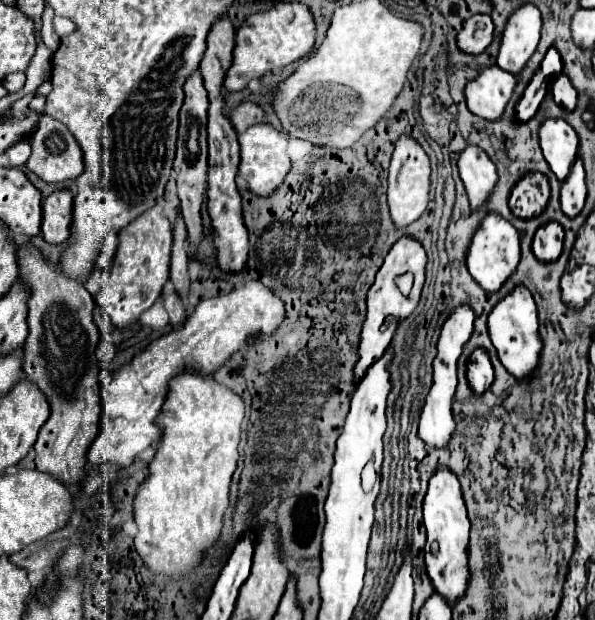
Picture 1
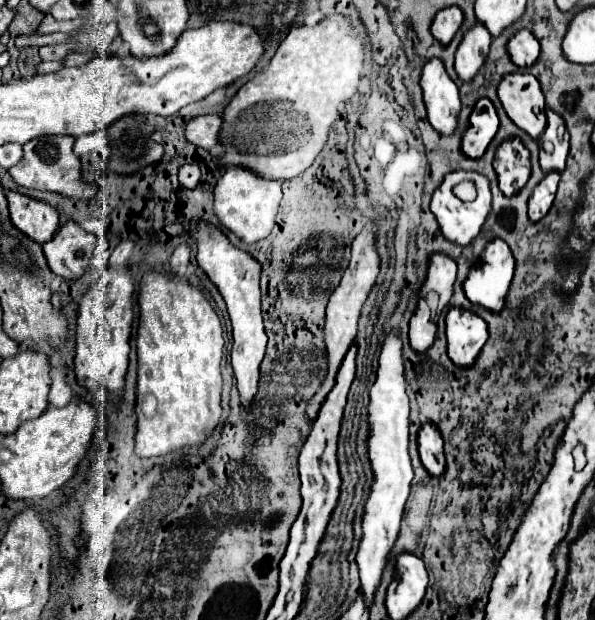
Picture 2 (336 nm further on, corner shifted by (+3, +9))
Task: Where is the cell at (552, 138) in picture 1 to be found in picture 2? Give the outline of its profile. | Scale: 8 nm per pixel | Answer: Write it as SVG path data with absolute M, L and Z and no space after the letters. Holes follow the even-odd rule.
M507 74L497 92L507 116L533 140L539 140L547 128L547 104L539 80L533 74Z

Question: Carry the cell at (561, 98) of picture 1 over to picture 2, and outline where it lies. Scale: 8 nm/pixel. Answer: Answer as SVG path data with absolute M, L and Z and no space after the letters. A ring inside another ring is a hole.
M521 30L517 32L507 46L511 60L519 66L519 68L529 68L531 64L535 64L535 60L539 58L539 42L535 40L535 36L529 30Z

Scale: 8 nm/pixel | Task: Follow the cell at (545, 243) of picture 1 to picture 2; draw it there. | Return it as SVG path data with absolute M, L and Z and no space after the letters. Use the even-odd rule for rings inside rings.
M551 172L533 190L533 194L529 198L529 218L533 222L547 216L547 212L551 210L551 204L555 200L555 192L557 192L557 184L559 184L559 174Z

